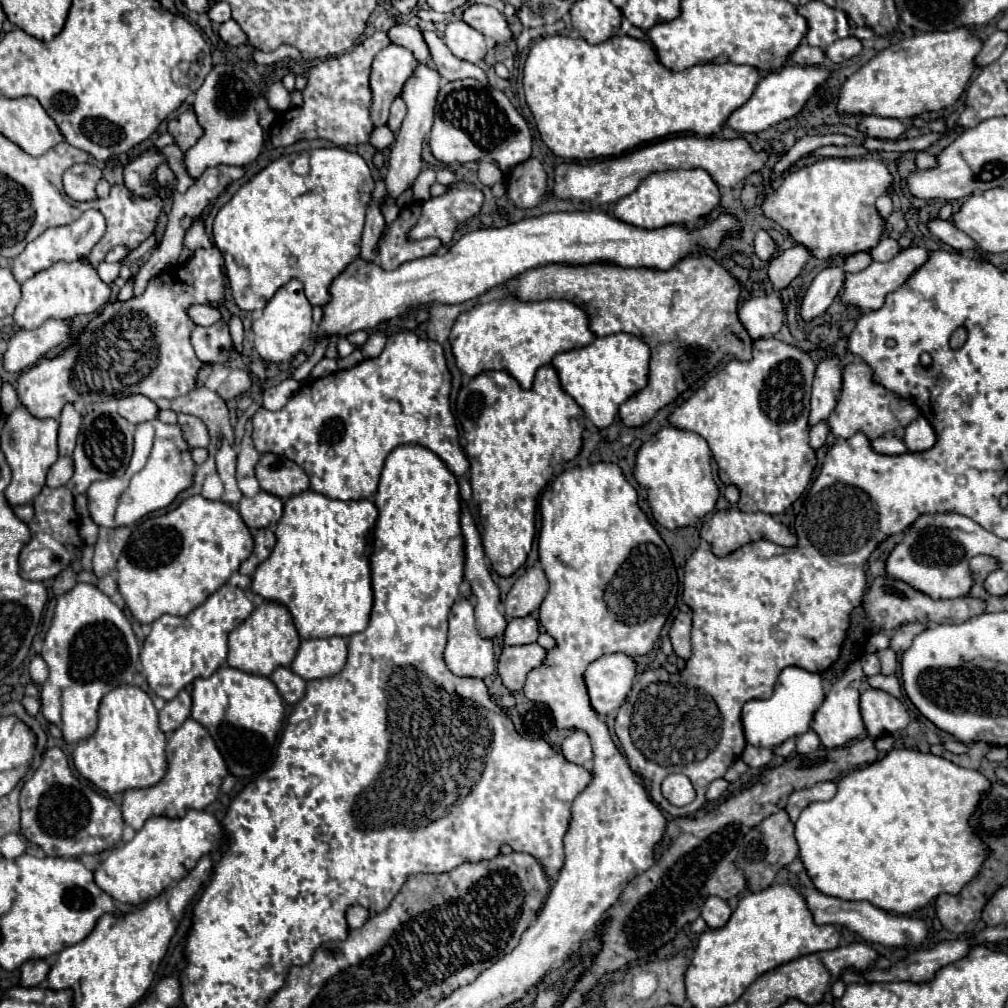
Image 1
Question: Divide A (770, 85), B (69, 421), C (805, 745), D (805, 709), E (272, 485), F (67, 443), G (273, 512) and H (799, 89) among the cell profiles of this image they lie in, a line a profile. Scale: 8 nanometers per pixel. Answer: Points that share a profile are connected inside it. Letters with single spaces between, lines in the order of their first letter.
A H
B F
C
D
E
G

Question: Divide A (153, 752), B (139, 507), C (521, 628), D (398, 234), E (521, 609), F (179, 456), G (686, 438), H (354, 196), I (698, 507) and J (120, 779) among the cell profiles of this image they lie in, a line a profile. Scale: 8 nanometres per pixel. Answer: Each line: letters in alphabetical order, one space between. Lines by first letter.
A J
B F
C
D
E
G I
H

